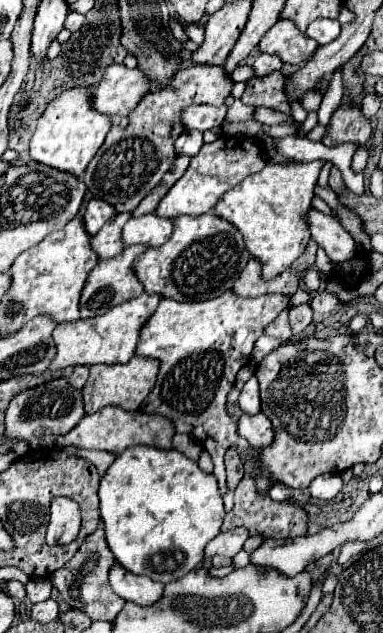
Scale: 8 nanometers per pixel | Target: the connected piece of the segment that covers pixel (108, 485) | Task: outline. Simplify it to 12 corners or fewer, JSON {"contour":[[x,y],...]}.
{"contour":[[129,446],[99,486],[105,538],[167,584],[221,532],[213,474]]}

